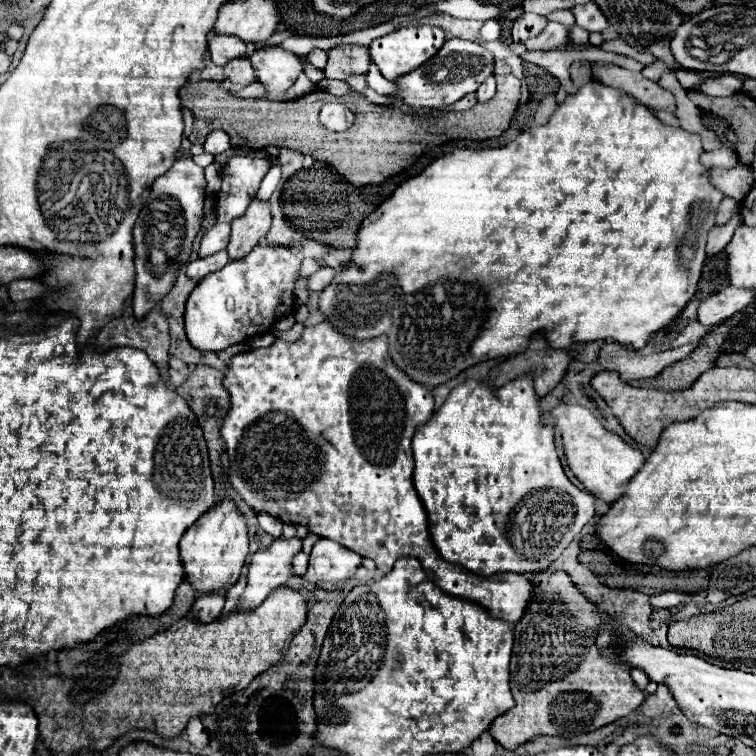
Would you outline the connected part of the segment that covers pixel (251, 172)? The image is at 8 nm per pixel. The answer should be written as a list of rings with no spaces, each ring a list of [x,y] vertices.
[[[232,156],[228,160],[222,172],[222,190],[216,200],[218,222],[232,222],[246,212],[268,170],[270,162],[266,158]]]

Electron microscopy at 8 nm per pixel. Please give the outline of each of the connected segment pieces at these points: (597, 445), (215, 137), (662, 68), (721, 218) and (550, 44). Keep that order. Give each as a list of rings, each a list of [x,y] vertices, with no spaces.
[[[558,404],[556,408],[550,410],[550,420],[554,426],[560,426],[568,468],[582,482],[582,486],[590,494],[594,494],[596,498],[600,498],[608,504],[618,500],[618,496],[624,494],[624,486],[628,484],[628,480],[644,464],[642,452],[638,452],[636,448],[626,444],[614,432],[608,432],[606,428],[602,428],[602,424],[594,418],[594,414],[584,406]]]
[[[216,130],[216,132],[210,132],[206,142],[204,142],[204,152],[216,156],[216,154],[222,154],[230,148],[230,138],[226,132],[222,130]]]
[[[656,60],[654,64],[650,64],[650,66],[646,66],[646,68],[642,70],[642,74],[644,74],[646,78],[654,80],[654,82],[658,82],[658,78],[660,78],[662,72],[670,72],[670,68],[668,68],[662,60]]]
[[[724,198],[716,210],[716,224],[726,224],[738,212],[738,202],[732,198]]]
[[[548,22],[548,26],[544,28],[544,32],[540,36],[530,38],[526,42],[526,48],[548,52],[548,50],[556,50],[564,44],[568,44],[568,28],[558,24],[558,22]]]

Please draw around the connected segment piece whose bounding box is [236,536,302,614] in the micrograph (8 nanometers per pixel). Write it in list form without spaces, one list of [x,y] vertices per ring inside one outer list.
[[[296,536],[290,540],[278,538],[266,550],[258,550],[252,556],[248,568],[248,584],[244,594],[240,596],[236,612],[246,614],[256,610],[274,588],[282,586],[292,576],[290,574],[292,558],[300,550],[302,550],[302,540]]]

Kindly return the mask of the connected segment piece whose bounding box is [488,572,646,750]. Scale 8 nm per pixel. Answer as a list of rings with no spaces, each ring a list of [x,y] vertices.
[[[540,572],[534,578],[534,598],[528,606],[524,618],[514,626],[514,648],[510,662],[510,688],[516,700],[516,706],[504,716],[498,716],[490,726],[490,736],[504,746],[514,750],[538,736],[564,736],[598,730],[622,716],[628,716],[638,708],[646,692],[634,686],[630,678],[630,666],[614,662],[612,656],[602,654],[596,646],[596,632],[604,622],[614,622],[602,614],[592,602],[588,602],[578,588],[570,582],[570,576],[564,572]]]

